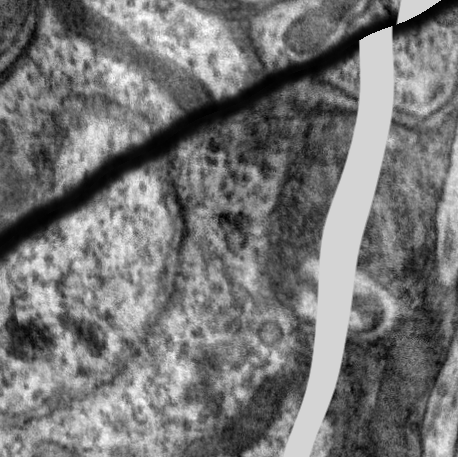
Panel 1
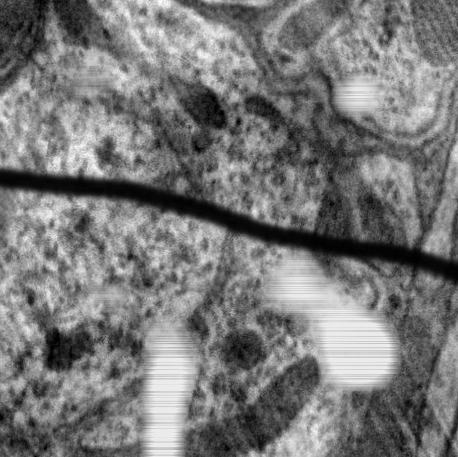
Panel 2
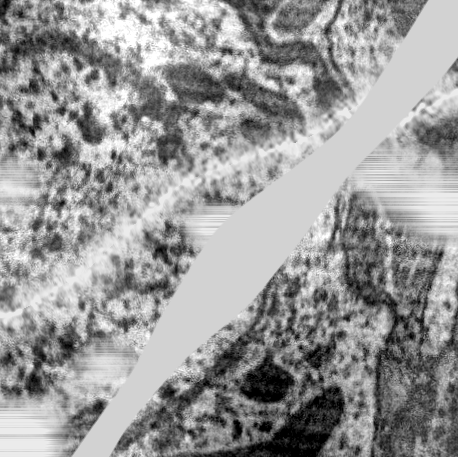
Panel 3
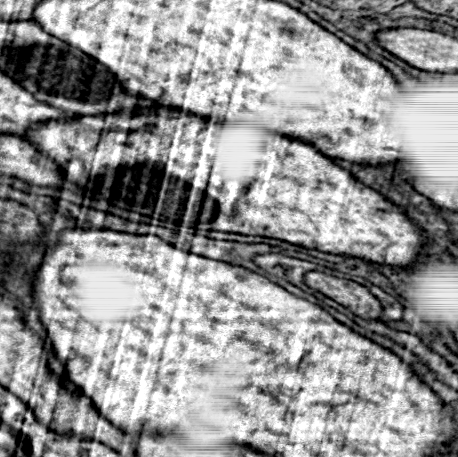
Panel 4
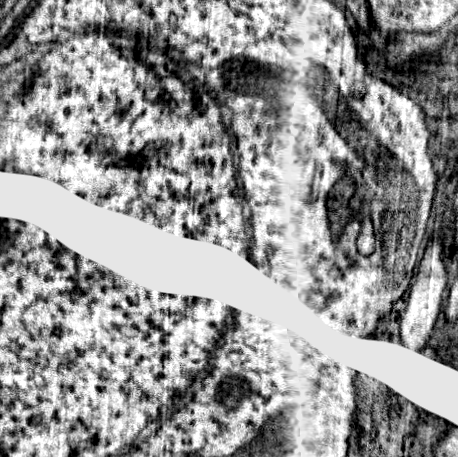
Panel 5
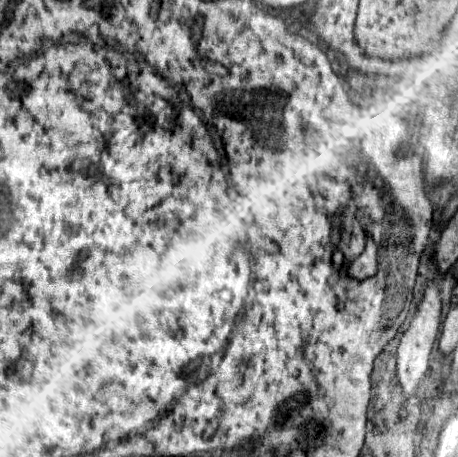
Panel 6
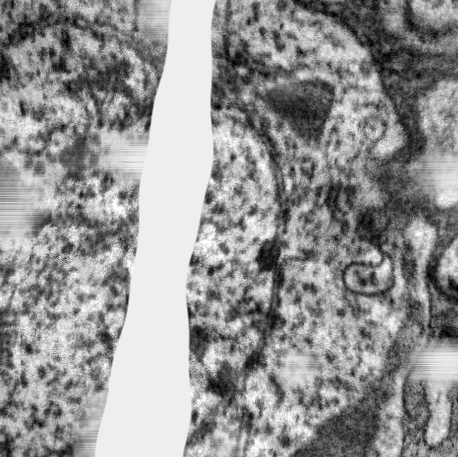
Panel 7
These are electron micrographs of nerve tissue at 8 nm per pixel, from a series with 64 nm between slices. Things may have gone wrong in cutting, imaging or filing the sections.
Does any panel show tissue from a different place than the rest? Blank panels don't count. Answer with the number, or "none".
4

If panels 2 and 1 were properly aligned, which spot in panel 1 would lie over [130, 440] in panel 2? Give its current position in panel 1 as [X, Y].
[101, 441]

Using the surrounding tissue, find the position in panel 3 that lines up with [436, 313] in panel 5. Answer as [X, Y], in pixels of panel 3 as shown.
[448, 344]

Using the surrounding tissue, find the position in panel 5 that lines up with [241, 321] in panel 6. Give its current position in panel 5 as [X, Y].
[228, 350]

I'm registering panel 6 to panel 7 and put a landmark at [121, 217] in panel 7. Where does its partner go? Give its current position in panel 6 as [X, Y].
[136, 228]

